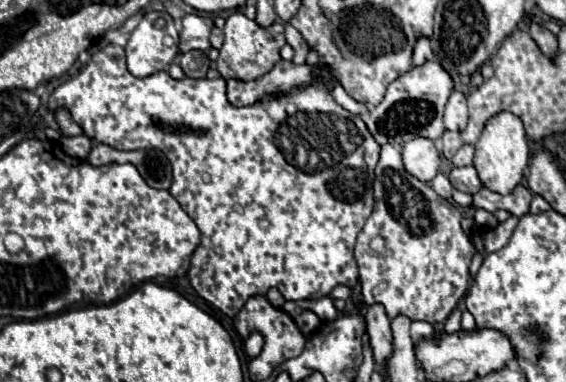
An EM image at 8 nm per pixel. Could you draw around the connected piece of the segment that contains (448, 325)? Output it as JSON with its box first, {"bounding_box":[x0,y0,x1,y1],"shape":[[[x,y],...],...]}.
{"bounding_box":[443,307,464,334],"shape":[[[457,307],[444,323],[443,331],[451,334],[461,330],[461,318],[464,310]]]}

